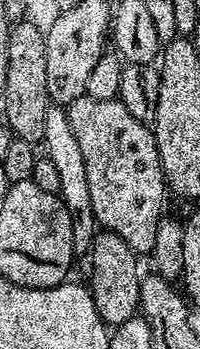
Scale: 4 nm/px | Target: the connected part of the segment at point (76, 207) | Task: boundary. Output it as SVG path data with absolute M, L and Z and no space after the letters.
M51 103L45 110L44 136L42 137L46 157L48 157L60 174L60 197L68 208L72 224L72 244L75 255L84 256L89 253L93 238L98 231L98 225L92 212L91 196L88 193L88 178L85 171L84 156L72 132L69 113L63 105Z

